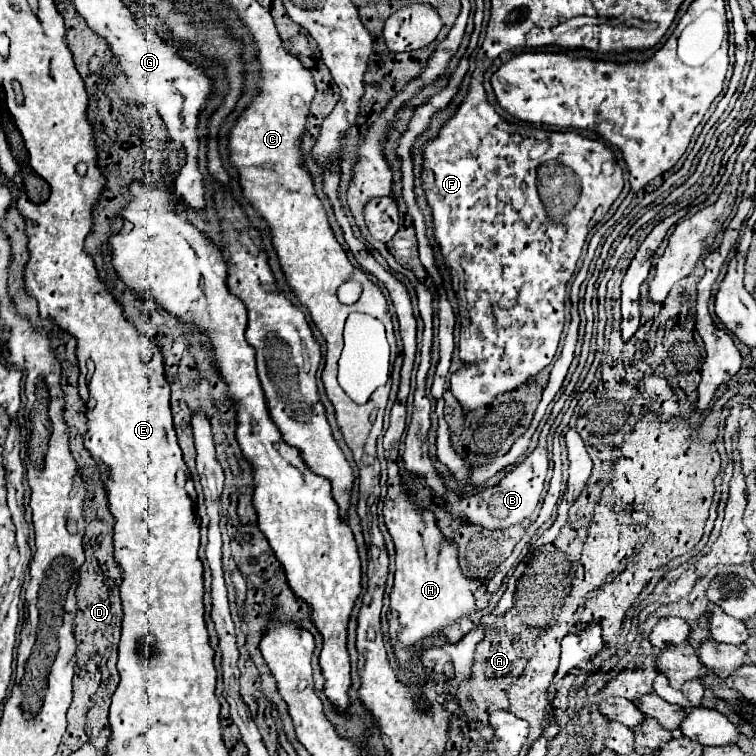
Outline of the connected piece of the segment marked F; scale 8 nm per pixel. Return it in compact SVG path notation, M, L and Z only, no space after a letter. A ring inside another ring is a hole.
M472 81L468 97L464 97L456 113L444 121L438 135L430 139L424 149L420 179L434 217L434 239L444 256L456 245L466 243L460 265L466 275L464 289L468 301L470 331L472 337L482 337L470 339L472 345L462 345L460 341L460 359L466 365L450 377L450 391L460 401L464 411L476 411L490 405L498 395L518 389L530 377L538 375L546 365L552 363L564 327L566 283L576 269L588 235L588 225L598 209L602 211L602 215L606 215L606 211L624 187L622 169L618 167L610 147L606 147L602 141L588 139L576 131L548 132L547 139L550 159L556 159L570 167L578 175L582 187L582 195L576 207L560 223L550 221L536 191L536 169L542 165L542 159L534 159L532 149L544 141L544 131L506 123L486 101L486 91L482 91L480 81ZM528 283L532 287L540 287L540 291L528 295Z

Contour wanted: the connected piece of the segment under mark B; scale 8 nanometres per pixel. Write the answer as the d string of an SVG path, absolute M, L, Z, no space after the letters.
M544 425L544 429L540 431L540 441L538 441L538 447L506 477L502 479L498 485L494 487L488 487L476 495L470 495L470 497L462 497L462 493L456 493L456 491L448 491L444 489L444 485L438 485L438 475L436 473L424 473L424 487L430 489L432 493L442 493L442 499L446 503L446 509L448 513L452 515L460 515L464 523L472 523L472 525L480 525L484 529L506 529L506 527L512 527L524 519L528 519L540 497L542 497L542 489L544 489L544 479L546 479L546 473L548 473L548 451L546 451L546 435L548 435L548 429L550 425Z

